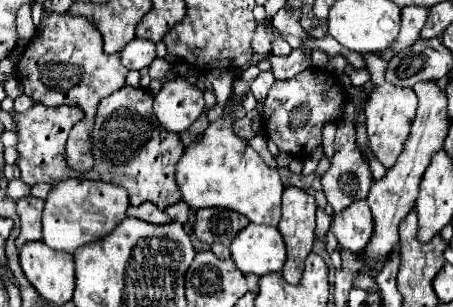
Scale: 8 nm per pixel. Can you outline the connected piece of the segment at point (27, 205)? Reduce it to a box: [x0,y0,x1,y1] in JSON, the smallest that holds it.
[16,195,44,249]

